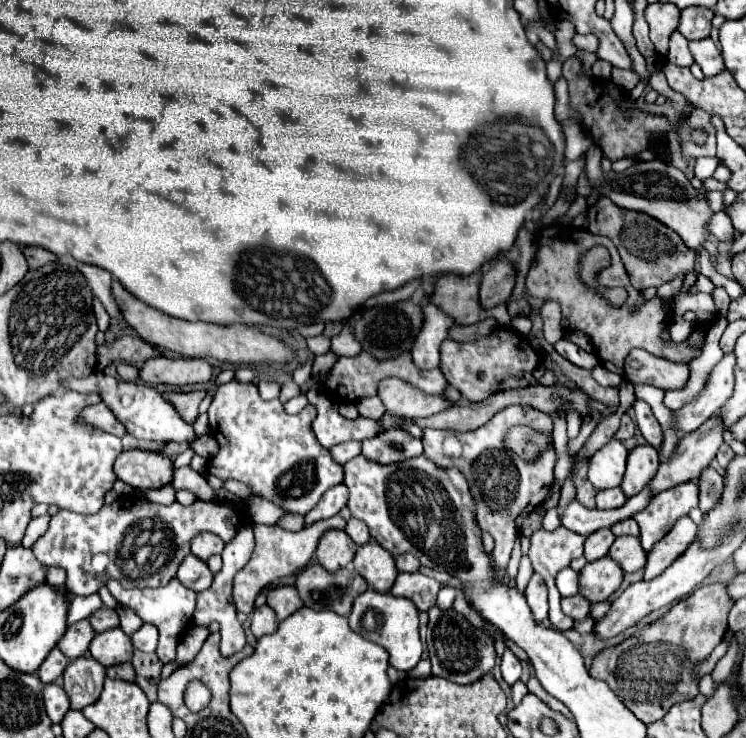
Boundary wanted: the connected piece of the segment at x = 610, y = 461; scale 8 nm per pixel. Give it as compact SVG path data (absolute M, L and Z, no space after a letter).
M616 439L608 441L588 461L588 479L590 479L590 483L598 491L618 487L622 477L624 477L626 455L628 455L628 449L620 441L616 441Z

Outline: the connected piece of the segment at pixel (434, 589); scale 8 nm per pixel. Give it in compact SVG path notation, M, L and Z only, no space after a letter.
M398 573L390 593L396 597L410 599L418 611L428 611L430 607L436 605L438 589L440 583L422 573Z

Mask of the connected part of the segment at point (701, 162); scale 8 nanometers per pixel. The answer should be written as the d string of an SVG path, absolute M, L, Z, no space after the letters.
M701 157L695 161L694 175L701 181L711 178L719 165L716 157Z

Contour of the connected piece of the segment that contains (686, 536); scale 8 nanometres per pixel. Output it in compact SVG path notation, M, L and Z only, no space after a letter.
M690 517L678 519L678 523L670 529L670 533L662 537L662 541L658 541L658 545L654 545L654 549L648 553L644 579L650 581L656 575L660 575L666 567L670 567L696 539L696 533L698 533L698 527L692 523Z

